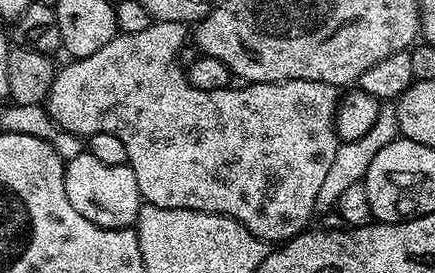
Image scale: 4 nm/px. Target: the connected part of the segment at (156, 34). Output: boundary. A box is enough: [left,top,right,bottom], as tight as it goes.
[46,22,341,242]

